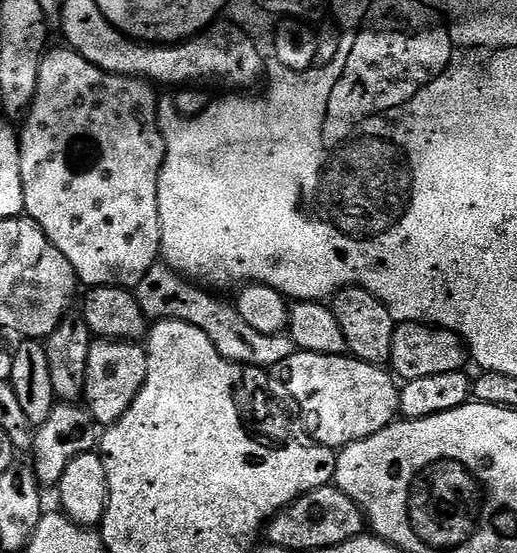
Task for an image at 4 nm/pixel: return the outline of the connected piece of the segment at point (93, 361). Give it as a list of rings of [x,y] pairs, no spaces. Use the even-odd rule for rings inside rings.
[[[110,339],[92,341],[86,361],[86,388],[83,398],[96,422],[101,426],[115,423],[136,398],[147,374],[147,351],[140,343]]]

